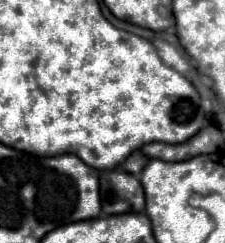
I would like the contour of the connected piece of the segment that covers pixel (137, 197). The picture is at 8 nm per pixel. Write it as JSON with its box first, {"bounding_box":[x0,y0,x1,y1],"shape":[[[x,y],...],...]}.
{"bounding_box":[101,170,145,214],"shape":[[[107,170],[101,172],[101,204],[103,212],[109,214],[127,214],[127,212],[143,212],[145,196],[141,182],[123,170]]]}

